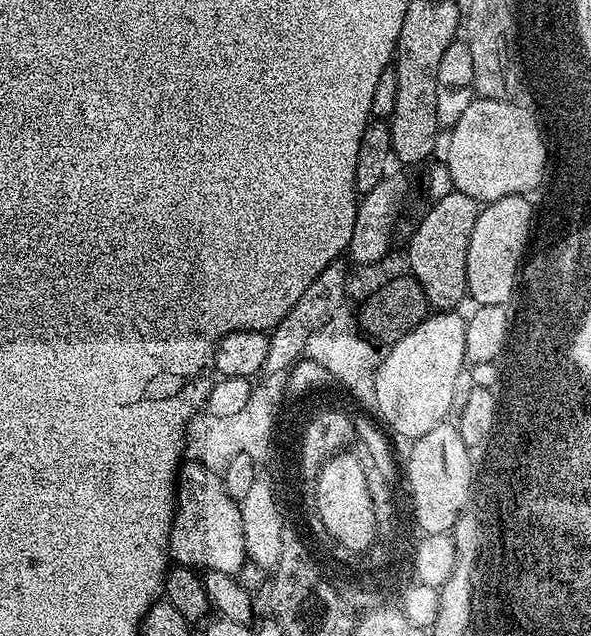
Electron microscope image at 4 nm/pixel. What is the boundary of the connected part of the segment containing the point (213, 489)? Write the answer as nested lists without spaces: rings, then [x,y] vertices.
[[[186,460],[179,465],[169,557],[177,565],[198,572],[210,570],[230,575],[237,575],[238,569],[248,562],[242,507],[226,491],[223,475],[206,468],[200,460]]]

